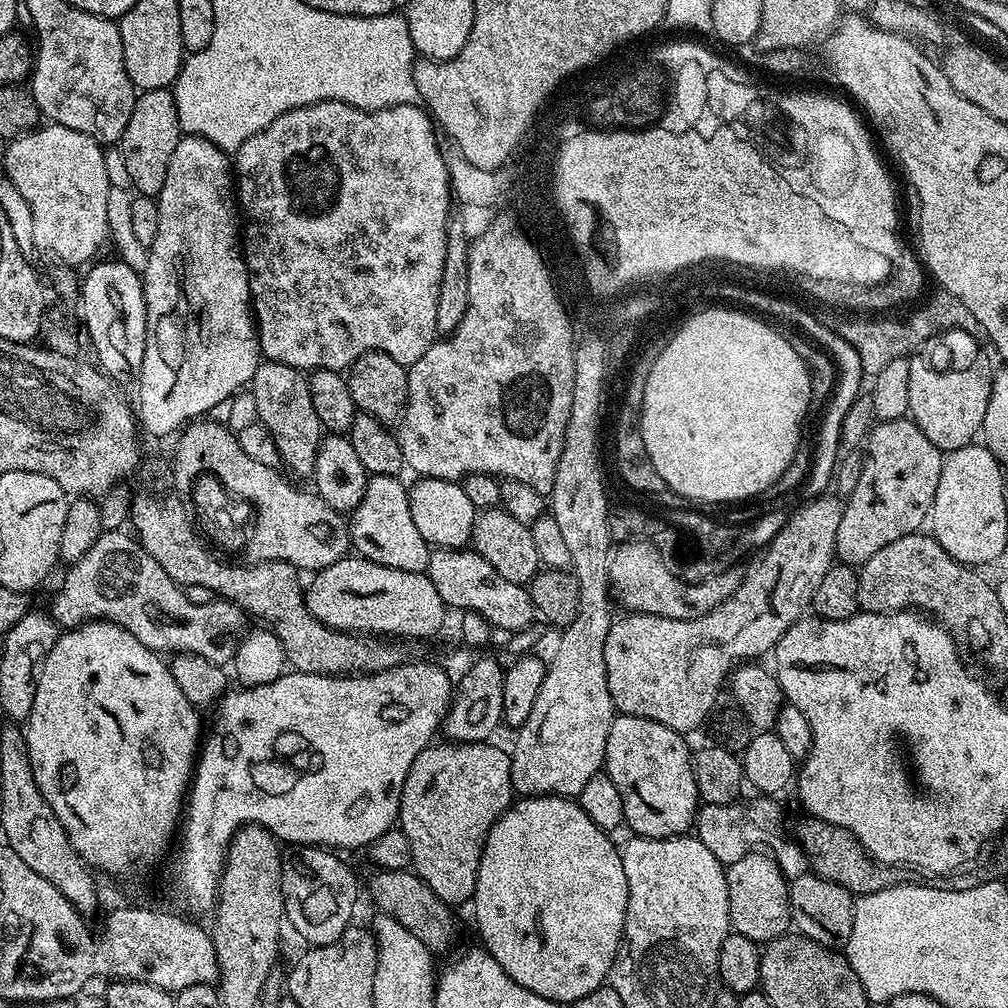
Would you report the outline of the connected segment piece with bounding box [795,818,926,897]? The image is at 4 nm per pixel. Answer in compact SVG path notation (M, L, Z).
M803 818L796 824L795 839L800 849L806 854L808 867L816 875L826 878L830 882L838 882L853 897L874 894L878 890L886 890L890 886L899 884L924 884L925 873L919 868L909 868L903 864L883 864L869 856L867 850L842 826L834 826L825 820Z

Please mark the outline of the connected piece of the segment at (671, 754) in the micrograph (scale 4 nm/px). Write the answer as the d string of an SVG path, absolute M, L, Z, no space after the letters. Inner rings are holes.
M617 715L610 726L610 738L606 738L606 754L604 755L603 771L608 773L609 778L614 782L614 786L618 786L618 794L622 794L622 810L624 811L624 824L632 827L631 830L638 836L649 836L650 838L666 838L667 836L685 835L693 827L696 813L701 807L702 801L698 786L695 784L695 770L693 768L693 753L688 750L688 744L683 735L674 730L670 730L670 726L662 726L662 722L654 722L650 718L642 718L641 716Z

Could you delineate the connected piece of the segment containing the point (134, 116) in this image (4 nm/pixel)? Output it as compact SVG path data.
M167 88L140 92L134 102L134 110L130 114L130 122L126 122L126 130L122 130L118 147L122 154L123 164L126 165L130 176L131 187L142 196L160 196L162 186L166 186L166 170L170 170L170 157L174 155L174 146L178 146L181 138L178 110L175 95Z

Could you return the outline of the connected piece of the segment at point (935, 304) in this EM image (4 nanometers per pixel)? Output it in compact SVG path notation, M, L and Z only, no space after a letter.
M940 288L930 296L931 294L919 307L912 310L917 312L910 313L905 320L861 318L859 315L839 310L821 311L818 319L827 328L834 330L834 334L846 338L846 342L850 342L854 350L858 350L858 358L862 358L862 370L869 377L875 378L878 370L883 370L889 362L894 362L894 358L911 357L912 353L917 352L930 338L936 337L939 332L948 331L948 324L953 328L963 328L964 332L970 333L971 336L977 337L981 333L981 324L974 314L966 306L962 306L962 302L949 291Z

